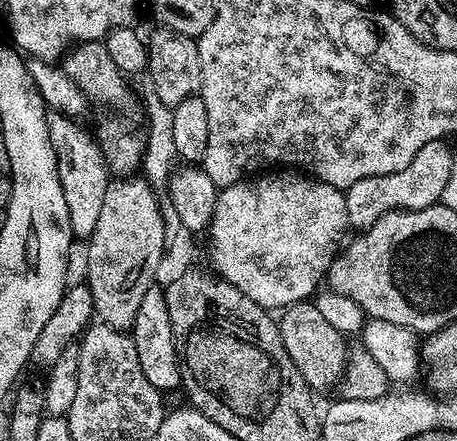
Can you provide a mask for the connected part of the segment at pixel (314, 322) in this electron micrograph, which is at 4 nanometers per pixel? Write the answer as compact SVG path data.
M300 302L282 309L278 317L281 342L285 346L285 354L293 358L293 366L301 370L301 378L311 387L312 393L320 394L326 388L334 389L343 376L347 365L349 344L346 344L344 333L333 330L329 321L317 310L314 302Z

